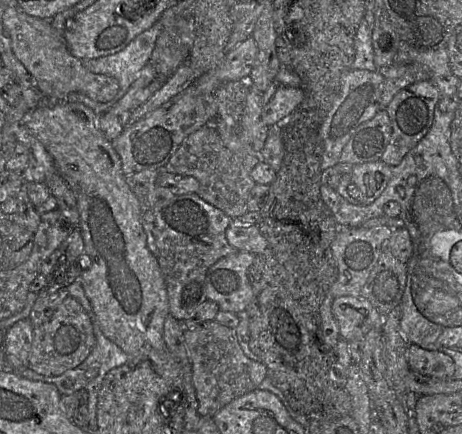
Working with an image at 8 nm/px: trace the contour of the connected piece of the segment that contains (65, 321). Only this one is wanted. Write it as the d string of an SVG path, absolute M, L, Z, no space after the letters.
M67 296L52 316L34 327L34 338L28 359L28 367L44 376L59 376L78 367L96 345L94 324L81 304Z

